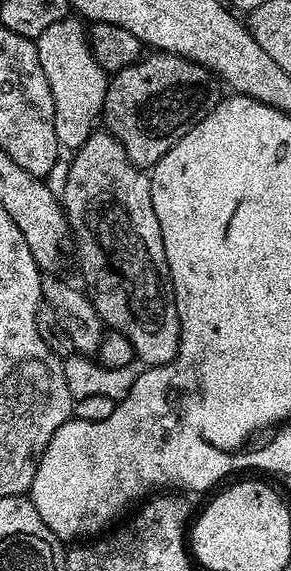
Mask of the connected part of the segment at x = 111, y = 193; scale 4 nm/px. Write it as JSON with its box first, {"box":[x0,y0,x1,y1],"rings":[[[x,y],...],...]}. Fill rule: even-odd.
{"box":[63,130,181,365],"rings":[[[94,130],[74,156],[77,157],[70,162],[65,176],[63,207],[72,243],[77,243],[87,295],[102,321],[131,342],[134,357],[142,360],[142,365],[169,364],[179,350],[181,323],[173,301],[173,282],[169,278],[159,218],[155,218],[155,206],[151,206],[149,172],[135,167],[121,143],[107,130]]]}

